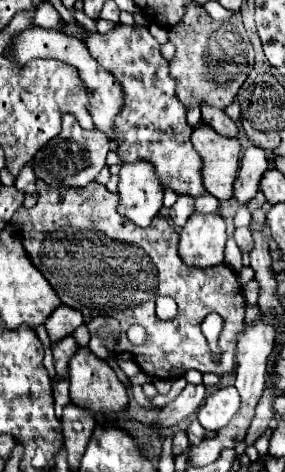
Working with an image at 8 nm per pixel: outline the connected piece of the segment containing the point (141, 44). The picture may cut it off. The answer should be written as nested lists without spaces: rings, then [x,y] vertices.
[[[120,24],[108,34],[88,32],[84,42],[100,66],[112,72],[124,86],[126,102],[120,116],[116,116],[116,128],[124,140],[118,148],[122,160],[152,160],[164,188],[172,188],[176,194],[190,194],[196,200],[196,212],[220,214],[220,202],[202,184],[202,160],[190,142],[192,128],[186,122],[186,108],[176,96],[176,80],[170,76],[170,62],[162,58],[160,44],[152,38],[148,28]]]

